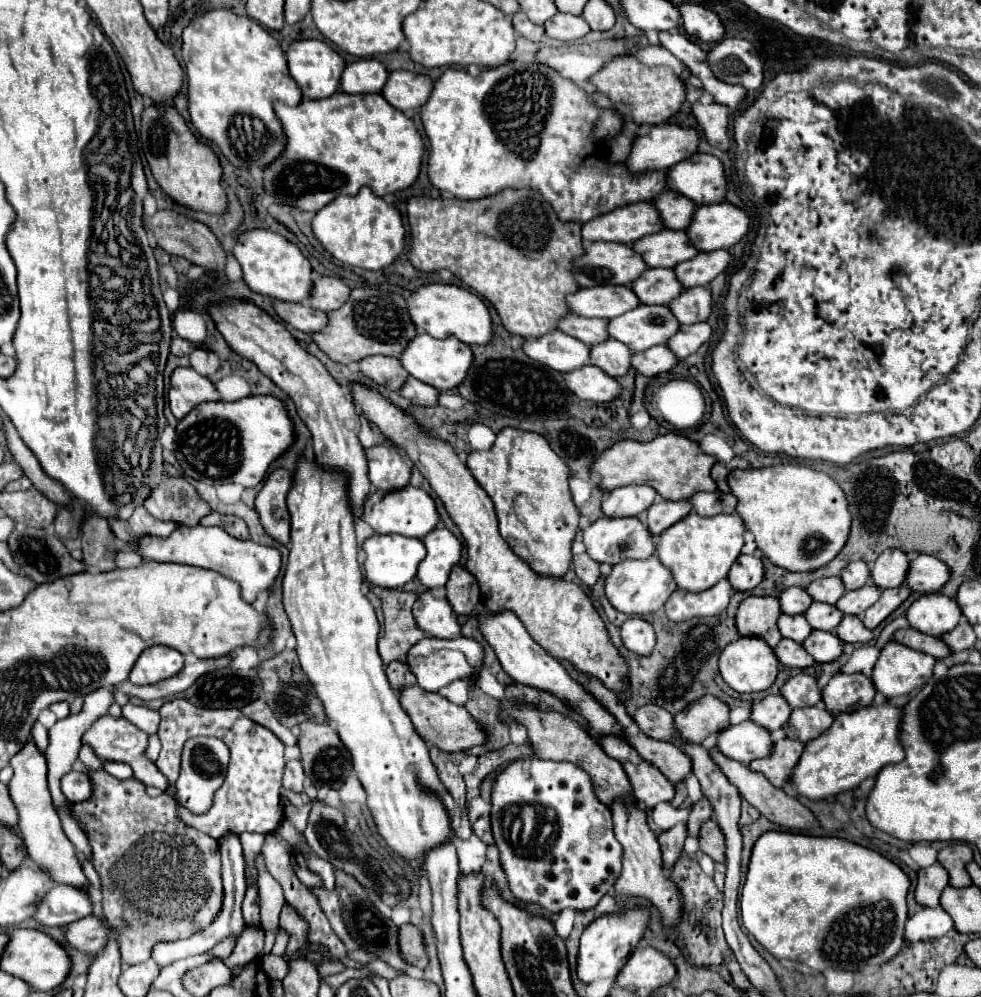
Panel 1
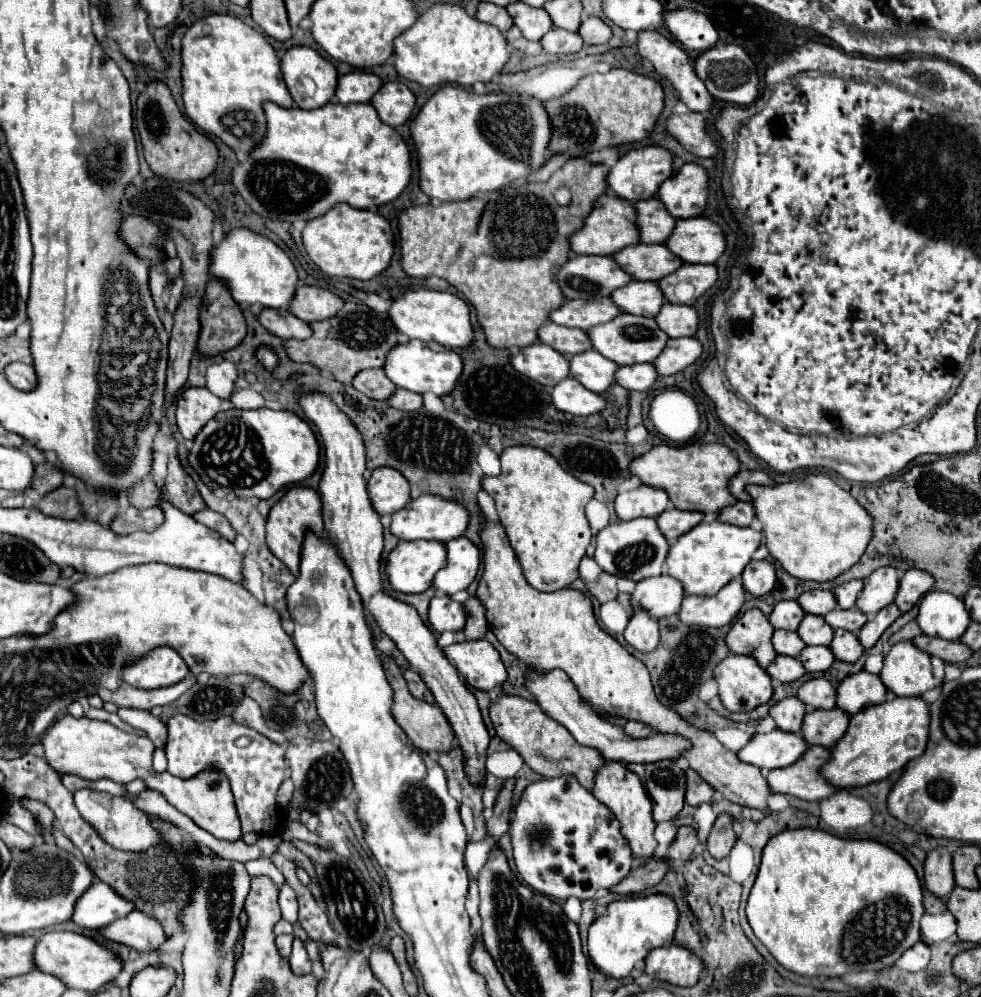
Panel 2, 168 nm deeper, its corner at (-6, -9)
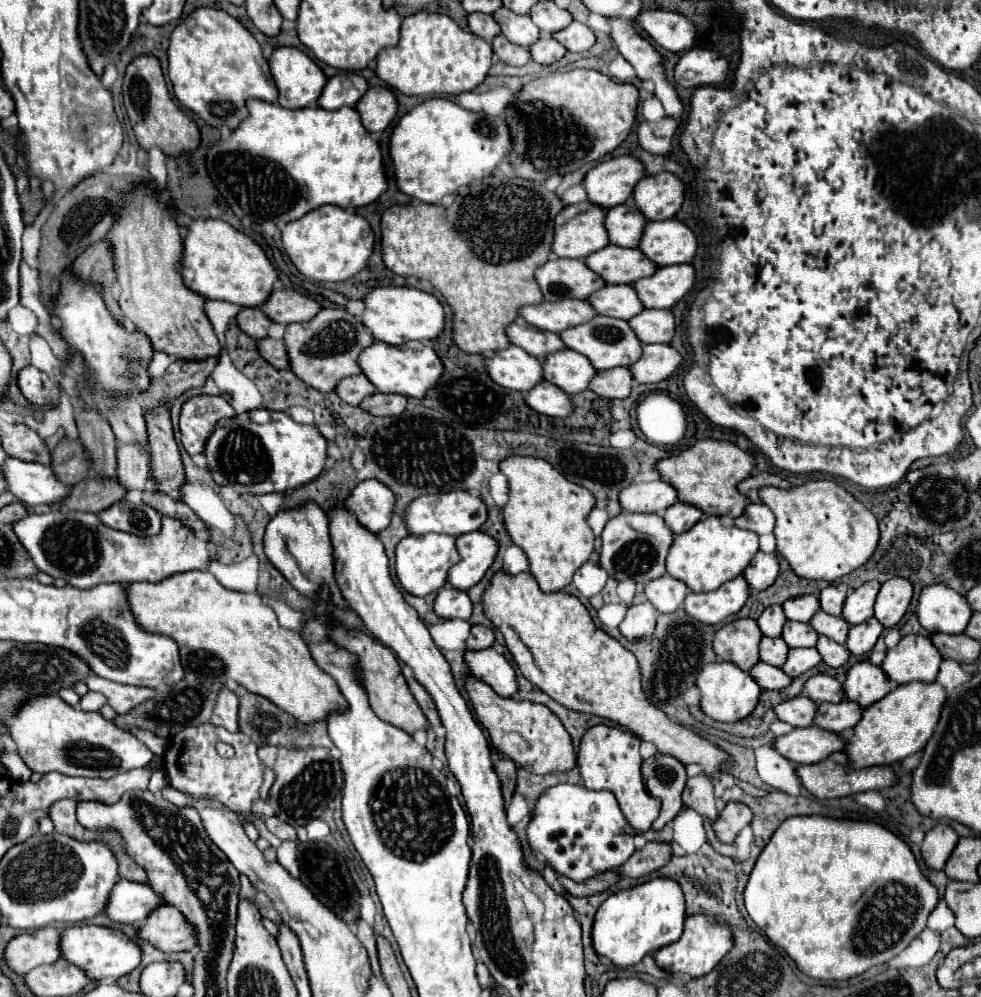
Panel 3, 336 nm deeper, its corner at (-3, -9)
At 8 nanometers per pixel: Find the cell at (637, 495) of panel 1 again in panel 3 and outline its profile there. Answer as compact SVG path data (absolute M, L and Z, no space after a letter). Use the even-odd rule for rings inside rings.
M657 476L657 480L629 485L619 493L619 503L625 513L665 513L667 507L677 503L677 493L667 479Z

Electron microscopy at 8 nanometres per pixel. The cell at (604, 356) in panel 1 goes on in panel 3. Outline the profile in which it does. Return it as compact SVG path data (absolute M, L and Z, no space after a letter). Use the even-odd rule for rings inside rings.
M563 349L545 357L545 379L567 393L583 393L589 387L589 381L597 373L587 357L573 349Z

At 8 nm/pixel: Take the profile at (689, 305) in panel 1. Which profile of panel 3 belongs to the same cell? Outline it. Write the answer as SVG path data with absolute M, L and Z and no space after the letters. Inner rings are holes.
M643 309L629 325L643 343L669 343L675 335L675 315L669 309Z

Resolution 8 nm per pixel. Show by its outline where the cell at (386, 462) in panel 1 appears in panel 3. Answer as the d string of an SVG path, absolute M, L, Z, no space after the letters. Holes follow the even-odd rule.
M377 479L361 481L345 499L345 507L361 519L369 531L379 533L391 523L395 509L395 493Z

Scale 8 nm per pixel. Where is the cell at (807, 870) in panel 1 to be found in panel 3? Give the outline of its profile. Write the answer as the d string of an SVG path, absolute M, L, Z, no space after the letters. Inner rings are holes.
M789 817L761 851L747 887L745 907L765 937L785 951L797 969L813 979L849 979L897 957L923 929L937 905L937 889L921 873L911 849L897 835L871 821Z

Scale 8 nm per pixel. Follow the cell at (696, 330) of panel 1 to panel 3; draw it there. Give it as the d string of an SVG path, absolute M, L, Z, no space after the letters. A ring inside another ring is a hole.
M645 345L641 359L629 369L637 383L659 383L667 379L681 361L681 353L671 345Z

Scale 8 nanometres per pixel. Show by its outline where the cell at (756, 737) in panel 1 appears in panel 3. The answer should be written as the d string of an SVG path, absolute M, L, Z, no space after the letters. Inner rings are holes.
M817 727L793 729L791 733L773 741L775 751L793 763L821 761L821 757L827 757L827 753L841 751L841 745L845 745L841 737L835 733L825 733Z

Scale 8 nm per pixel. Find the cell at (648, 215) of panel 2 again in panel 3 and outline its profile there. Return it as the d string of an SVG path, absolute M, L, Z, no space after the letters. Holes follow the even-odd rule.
M623 203L613 209L607 209L607 217L605 217L605 227L609 229L609 239L611 239L611 243L615 243L619 247L637 247L647 223L649 221L631 203Z

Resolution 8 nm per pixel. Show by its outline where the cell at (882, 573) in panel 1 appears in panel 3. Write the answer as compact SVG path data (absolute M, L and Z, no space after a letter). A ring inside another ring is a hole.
M867 581L859 589L853 589L845 599L843 619L847 619L851 625L857 625L873 617L873 605L879 589L881 589L879 581Z

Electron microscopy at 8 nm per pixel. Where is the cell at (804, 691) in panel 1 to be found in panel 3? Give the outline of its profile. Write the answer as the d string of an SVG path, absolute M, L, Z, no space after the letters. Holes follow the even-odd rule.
M813 675L811 679L807 679L803 693L817 705L821 705L825 701L839 703L845 699L841 683L837 679L833 679L831 675Z

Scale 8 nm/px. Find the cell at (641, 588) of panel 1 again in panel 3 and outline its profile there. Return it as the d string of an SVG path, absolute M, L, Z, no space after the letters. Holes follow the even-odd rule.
M663 575L659 579L653 579L645 585L645 597L651 601L651 605L661 611L661 613L673 613L675 609L681 607L685 595L687 595L687 585L683 581L677 581L669 575Z

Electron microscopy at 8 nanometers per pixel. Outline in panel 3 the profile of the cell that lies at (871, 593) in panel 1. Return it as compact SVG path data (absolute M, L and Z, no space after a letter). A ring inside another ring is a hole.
M823 611L813 615L811 625L819 635L827 635L829 639L833 639L841 645L847 641L847 633L851 629L851 625L843 617L835 617L835 615L829 615L829 613L823 613Z

